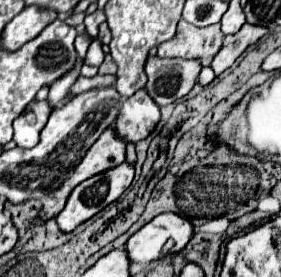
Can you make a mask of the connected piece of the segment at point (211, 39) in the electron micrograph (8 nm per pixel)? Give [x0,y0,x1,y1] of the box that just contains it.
[158,21,224,61]

